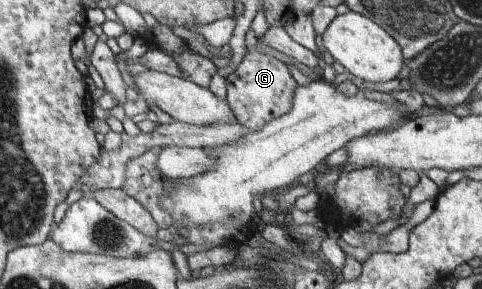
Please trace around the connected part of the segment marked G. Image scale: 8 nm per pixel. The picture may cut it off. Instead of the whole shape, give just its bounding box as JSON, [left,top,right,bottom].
[226,51,298,132]

